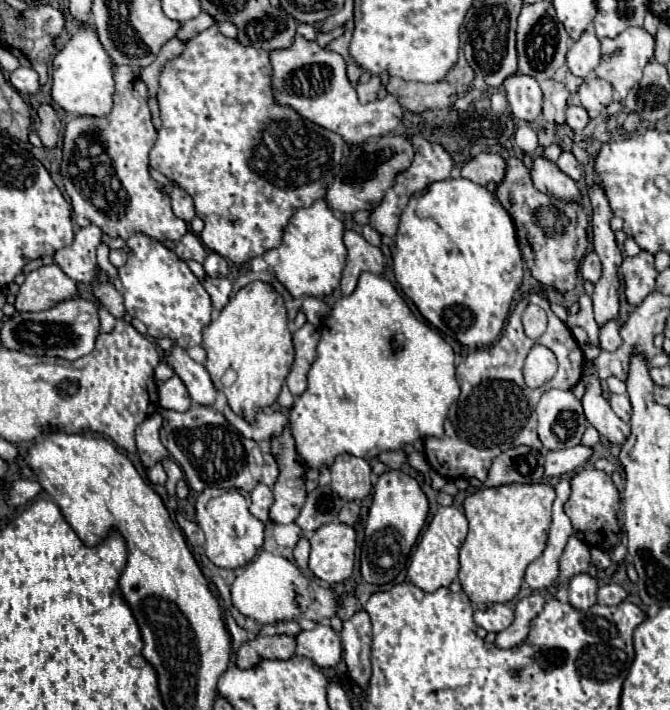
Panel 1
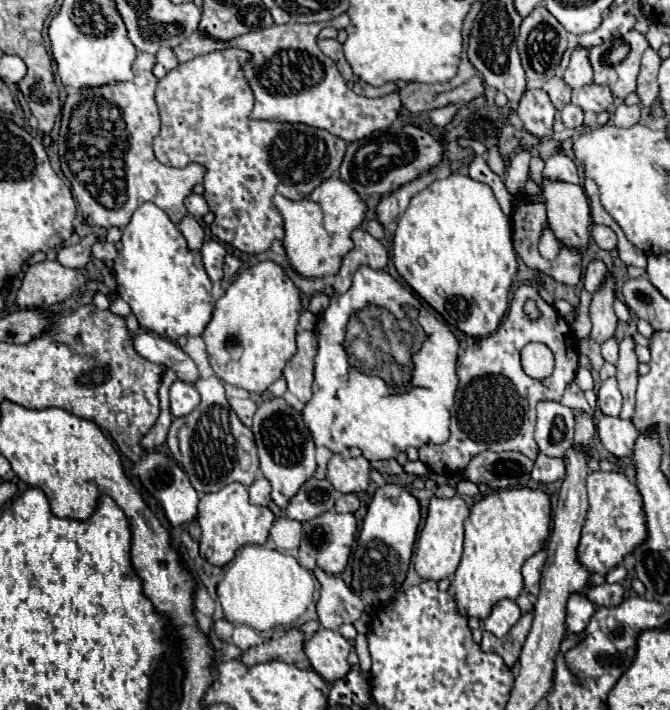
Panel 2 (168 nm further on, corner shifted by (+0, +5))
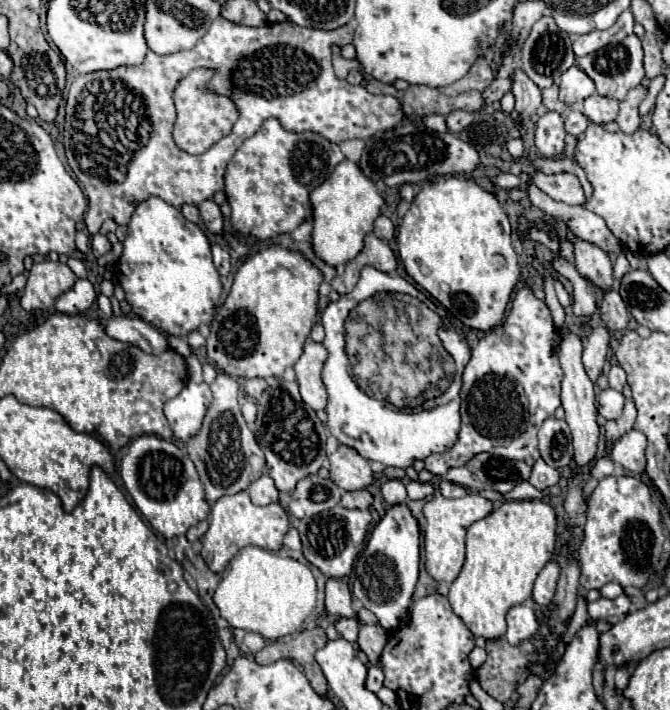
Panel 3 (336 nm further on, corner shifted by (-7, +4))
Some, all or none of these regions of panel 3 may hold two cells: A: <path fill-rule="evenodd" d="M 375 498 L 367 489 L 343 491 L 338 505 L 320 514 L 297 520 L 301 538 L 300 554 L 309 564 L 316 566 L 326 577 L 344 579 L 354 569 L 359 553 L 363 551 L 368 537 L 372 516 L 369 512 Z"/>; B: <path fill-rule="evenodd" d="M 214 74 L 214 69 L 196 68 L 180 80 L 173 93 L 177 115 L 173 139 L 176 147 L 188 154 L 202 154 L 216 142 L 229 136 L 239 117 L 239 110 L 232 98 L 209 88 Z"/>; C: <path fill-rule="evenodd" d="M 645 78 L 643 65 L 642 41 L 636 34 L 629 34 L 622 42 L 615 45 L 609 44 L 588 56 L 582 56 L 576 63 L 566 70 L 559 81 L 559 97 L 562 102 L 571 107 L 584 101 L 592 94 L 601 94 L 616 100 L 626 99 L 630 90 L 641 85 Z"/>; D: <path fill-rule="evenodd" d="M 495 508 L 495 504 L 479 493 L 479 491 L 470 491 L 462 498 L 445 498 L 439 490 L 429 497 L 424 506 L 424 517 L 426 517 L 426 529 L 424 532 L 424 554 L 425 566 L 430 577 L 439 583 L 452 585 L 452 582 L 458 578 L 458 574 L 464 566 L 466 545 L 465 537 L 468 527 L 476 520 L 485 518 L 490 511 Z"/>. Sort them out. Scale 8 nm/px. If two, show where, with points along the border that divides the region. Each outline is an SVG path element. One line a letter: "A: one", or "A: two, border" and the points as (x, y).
A: two, border (339, 504), (349, 508), (368, 510)
B: one
C: two, border (576, 62), (593, 81), (597, 92)
D: one

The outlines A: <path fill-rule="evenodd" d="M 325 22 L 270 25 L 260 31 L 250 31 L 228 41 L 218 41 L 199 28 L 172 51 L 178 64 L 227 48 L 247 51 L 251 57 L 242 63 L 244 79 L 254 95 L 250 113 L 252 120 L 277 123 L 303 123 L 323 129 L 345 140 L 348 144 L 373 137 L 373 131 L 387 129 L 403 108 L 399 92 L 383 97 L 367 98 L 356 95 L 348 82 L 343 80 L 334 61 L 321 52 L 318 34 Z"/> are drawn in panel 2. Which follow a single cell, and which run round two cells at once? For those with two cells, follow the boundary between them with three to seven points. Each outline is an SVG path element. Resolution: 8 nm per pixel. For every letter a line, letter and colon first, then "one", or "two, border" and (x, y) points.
A: one

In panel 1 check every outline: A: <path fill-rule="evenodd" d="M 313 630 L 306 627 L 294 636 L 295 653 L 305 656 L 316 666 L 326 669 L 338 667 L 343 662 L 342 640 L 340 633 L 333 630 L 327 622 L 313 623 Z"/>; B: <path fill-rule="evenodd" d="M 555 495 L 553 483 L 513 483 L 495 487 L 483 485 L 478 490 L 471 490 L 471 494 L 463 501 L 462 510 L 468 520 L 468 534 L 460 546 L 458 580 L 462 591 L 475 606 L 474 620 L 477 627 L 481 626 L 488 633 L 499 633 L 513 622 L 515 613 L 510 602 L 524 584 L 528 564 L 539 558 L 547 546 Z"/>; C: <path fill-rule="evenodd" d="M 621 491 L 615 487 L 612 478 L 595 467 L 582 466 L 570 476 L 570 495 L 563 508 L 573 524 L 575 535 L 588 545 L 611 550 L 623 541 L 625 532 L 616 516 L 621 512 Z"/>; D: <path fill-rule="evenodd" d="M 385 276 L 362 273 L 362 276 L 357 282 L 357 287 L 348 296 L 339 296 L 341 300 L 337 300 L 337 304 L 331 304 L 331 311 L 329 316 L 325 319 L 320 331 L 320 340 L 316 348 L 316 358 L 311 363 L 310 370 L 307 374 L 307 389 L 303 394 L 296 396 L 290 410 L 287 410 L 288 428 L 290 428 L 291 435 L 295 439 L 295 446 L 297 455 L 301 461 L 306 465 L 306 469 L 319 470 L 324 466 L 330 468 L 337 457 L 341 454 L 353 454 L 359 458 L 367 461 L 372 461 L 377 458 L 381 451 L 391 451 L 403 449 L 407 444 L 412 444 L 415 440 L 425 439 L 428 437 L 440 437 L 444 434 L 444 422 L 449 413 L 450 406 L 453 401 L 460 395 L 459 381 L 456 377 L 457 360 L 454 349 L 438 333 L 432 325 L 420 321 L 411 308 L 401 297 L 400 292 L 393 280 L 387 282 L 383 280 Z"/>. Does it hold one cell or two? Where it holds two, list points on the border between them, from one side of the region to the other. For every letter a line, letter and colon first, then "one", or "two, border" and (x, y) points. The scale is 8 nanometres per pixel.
A: one
B: two, border (509, 602), (494, 602), (483, 608), (475, 607)
C: one
D: one

